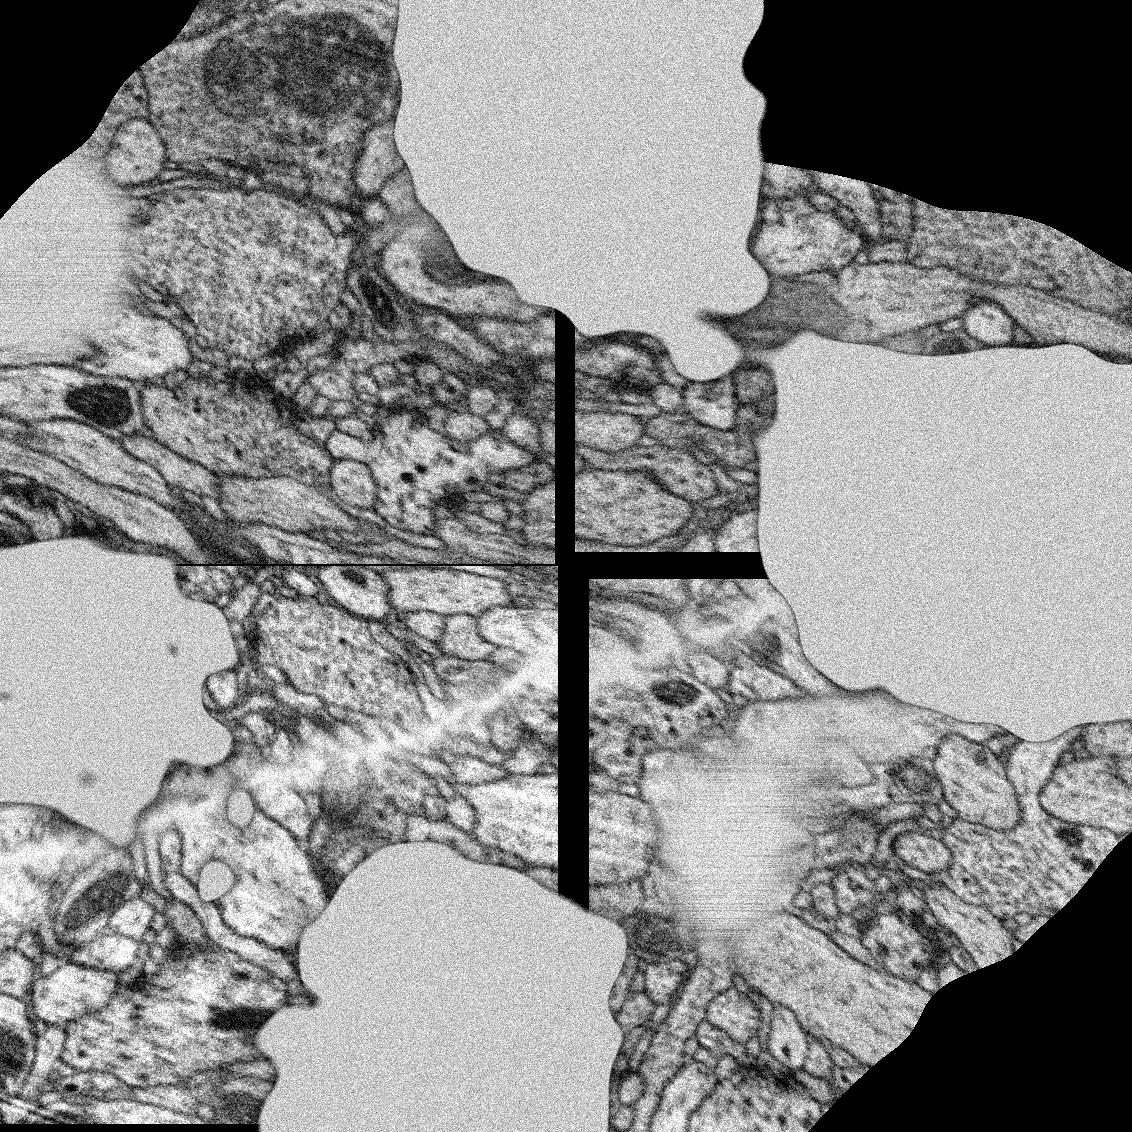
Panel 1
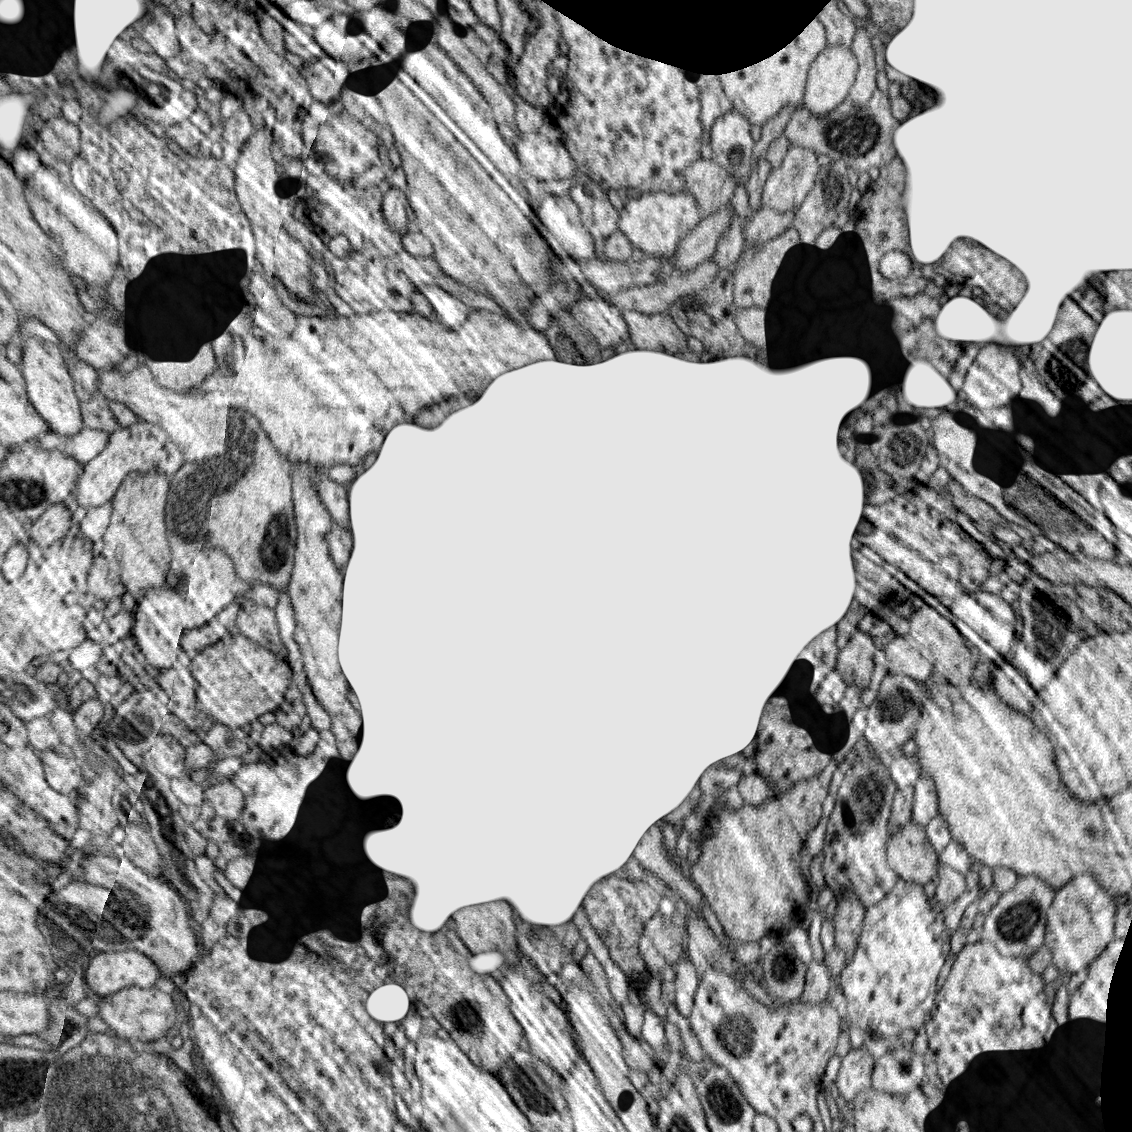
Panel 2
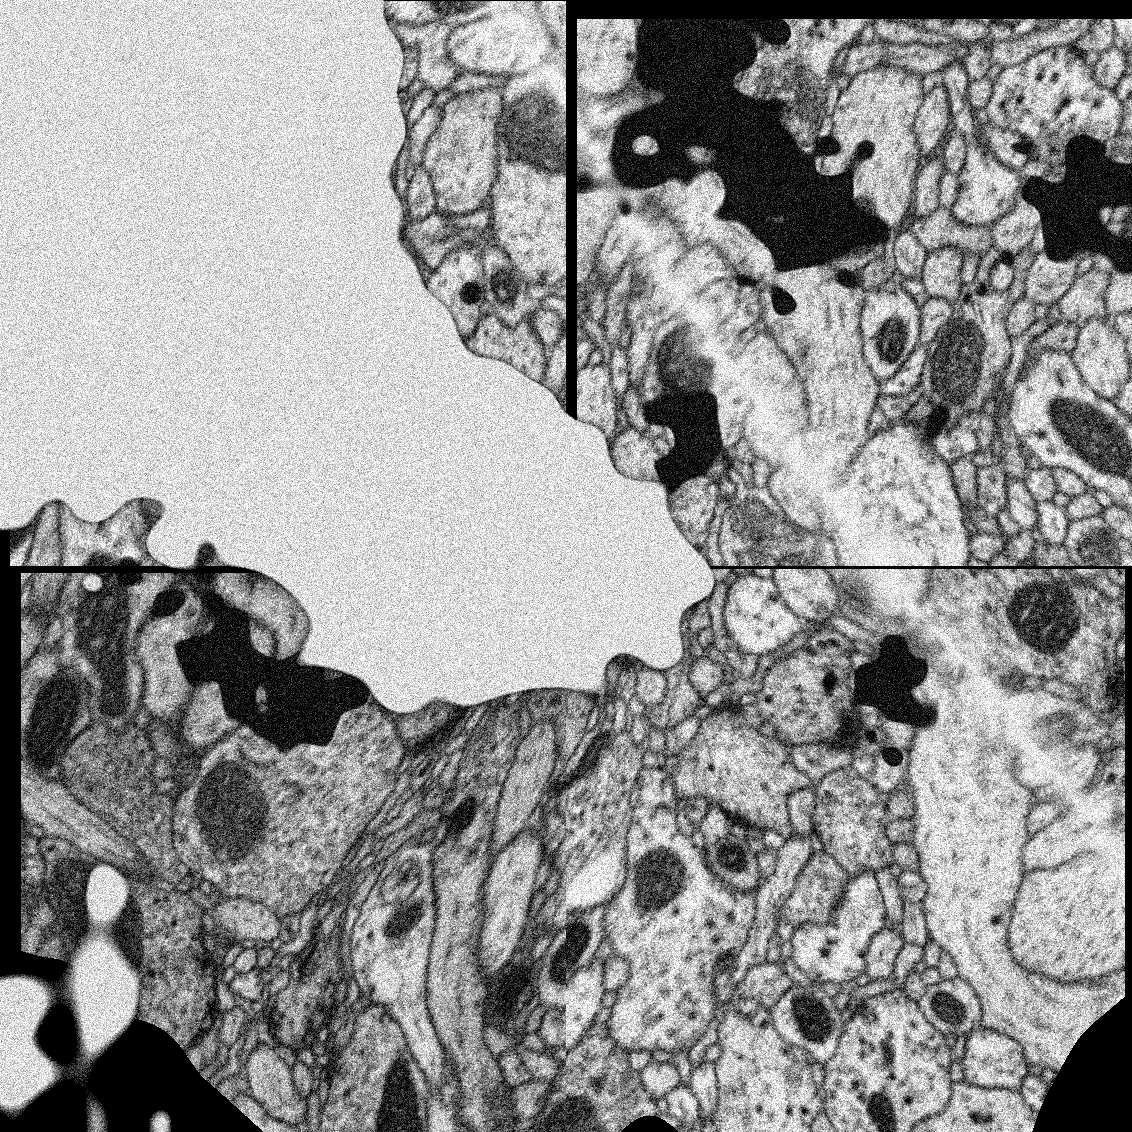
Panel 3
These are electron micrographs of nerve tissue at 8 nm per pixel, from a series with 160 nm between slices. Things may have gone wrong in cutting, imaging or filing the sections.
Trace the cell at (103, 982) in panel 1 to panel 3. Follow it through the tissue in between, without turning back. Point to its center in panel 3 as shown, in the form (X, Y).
(1073, 770)

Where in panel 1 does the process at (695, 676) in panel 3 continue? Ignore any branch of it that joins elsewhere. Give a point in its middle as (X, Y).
(223, 686)

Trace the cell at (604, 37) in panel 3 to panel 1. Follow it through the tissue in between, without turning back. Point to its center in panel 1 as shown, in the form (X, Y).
(973, 781)

